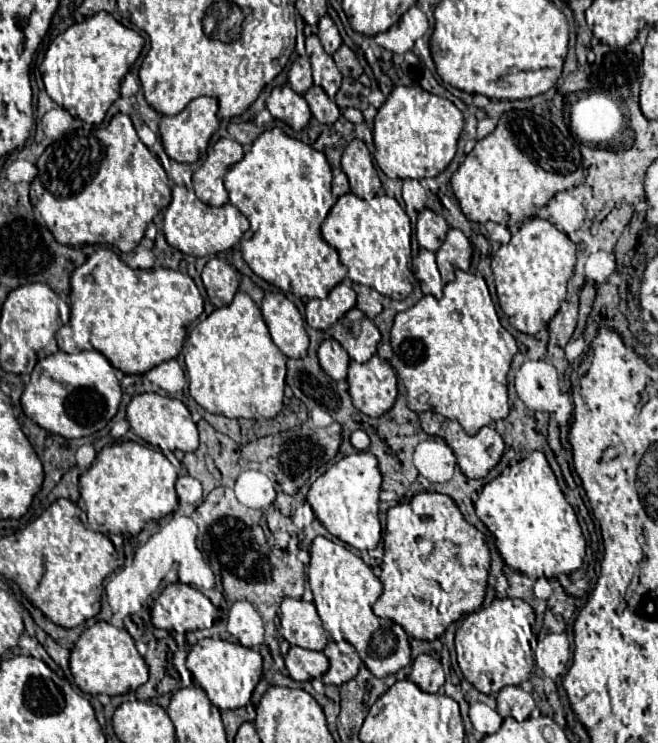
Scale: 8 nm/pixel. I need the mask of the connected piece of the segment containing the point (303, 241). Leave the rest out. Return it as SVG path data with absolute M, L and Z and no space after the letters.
M280 129L264 131L254 141L252 149L244 155L244 159L228 169L224 175L224 185L230 195L230 203L250 221L248 233L240 239L242 257L260 279L278 287L282 293L290 293L302 299L326 299L328 293L338 283L342 283L346 277L346 267L338 261L338 253L326 245L320 233L322 221L326 219L330 207L336 203L336 197L332 197L330 191L332 171L320 151L284 135Z

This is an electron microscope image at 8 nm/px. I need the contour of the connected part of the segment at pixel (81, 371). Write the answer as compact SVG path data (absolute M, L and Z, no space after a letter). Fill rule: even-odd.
M98 351L80 353L52 353L34 367L30 381L22 393L22 409L28 419L42 429L62 435L64 439L88 437L104 429L118 411L122 399L120 381L114 375L114 367Z

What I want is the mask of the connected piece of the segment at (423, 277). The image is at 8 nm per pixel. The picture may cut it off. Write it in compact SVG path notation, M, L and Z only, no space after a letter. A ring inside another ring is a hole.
M420 249L418 255L413 258L412 265L423 294L440 299L443 296L444 283L438 271L435 253Z

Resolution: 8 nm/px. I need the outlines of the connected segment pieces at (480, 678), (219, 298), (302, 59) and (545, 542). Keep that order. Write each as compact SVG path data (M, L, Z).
M494 599L492 605L466 615L456 631L456 653L462 675L480 693L498 695L508 685L520 685L530 679L534 667L534 652L530 645L530 619L534 610L522 599Z
M210 259L202 271L202 283L214 307L230 305L240 285L240 273L222 259Z
M300 55L294 63L292 63L292 69L288 73L288 83L290 87L304 95L310 87L312 87L312 71L310 71L310 57L306 55Z
M540 451L506 467L496 479L486 483L476 501L476 515L496 537L496 547L506 565L528 577L550 579L582 567L586 540L572 505L566 501Z

